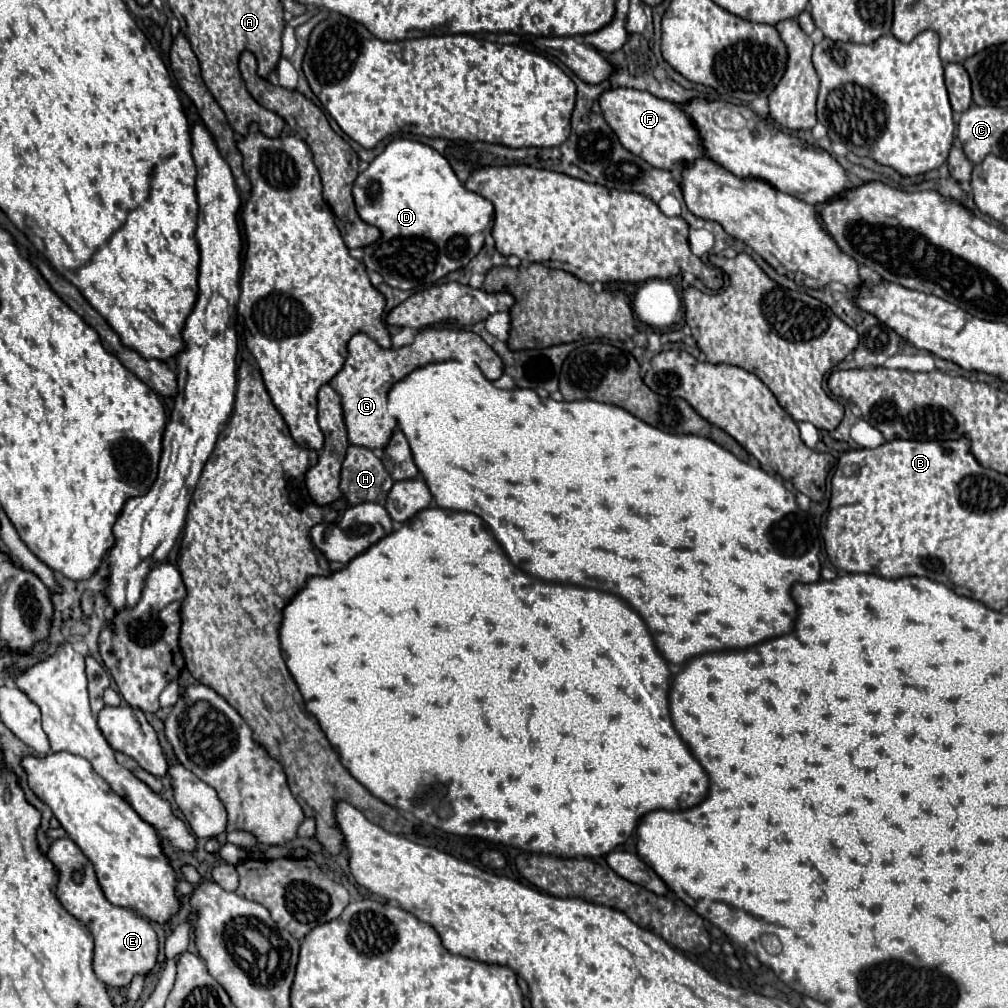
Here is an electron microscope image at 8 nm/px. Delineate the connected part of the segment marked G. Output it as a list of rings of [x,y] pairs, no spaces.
[[[425,329],[419,331],[415,335],[415,341],[403,349],[381,349],[369,335],[365,333],[357,333],[351,337],[349,341],[349,357],[347,363],[343,365],[343,369],[331,379],[331,387],[341,395],[341,405],[345,411],[345,423],[347,423],[347,433],[349,433],[349,443],[357,445],[357,447],[367,447],[367,449],[383,449],[387,445],[387,439],[391,439],[391,431],[397,427],[397,419],[387,411],[387,391],[391,391],[391,387],[399,381],[405,379],[411,371],[425,367],[427,363],[441,363],[447,359],[455,359],[455,361],[463,361],[463,357],[471,357],[477,367],[483,371],[483,375],[491,381],[499,379],[503,375],[503,361],[499,359],[499,355],[495,355],[495,351],[491,351],[491,347],[473,331],[451,331],[451,329]]]

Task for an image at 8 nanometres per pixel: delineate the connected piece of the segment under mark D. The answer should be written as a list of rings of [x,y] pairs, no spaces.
[[[413,139],[391,141],[385,151],[359,173],[353,185],[353,197],[359,217],[381,231],[381,239],[363,249],[363,263],[369,271],[377,271],[387,285],[397,289],[427,289],[447,273],[467,267],[467,263],[481,251],[485,235],[491,233],[495,219],[493,205],[481,195],[467,191],[439,151]]]

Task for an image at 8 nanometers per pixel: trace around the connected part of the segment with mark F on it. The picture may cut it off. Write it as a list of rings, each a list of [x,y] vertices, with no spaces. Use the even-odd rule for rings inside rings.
[[[617,87],[603,91],[599,105],[607,125],[619,135],[619,141],[627,151],[639,155],[647,163],[667,171],[679,171],[689,165],[693,159],[705,155],[699,135],[681,107],[671,101],[659,99],[647,91],[635,91],[631,87]]]

